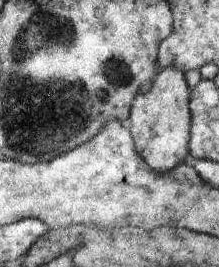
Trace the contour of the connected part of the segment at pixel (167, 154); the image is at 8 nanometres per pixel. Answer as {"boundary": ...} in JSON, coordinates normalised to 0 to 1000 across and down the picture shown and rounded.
{"boundary":[[[781,243],[726,262],[680,341],[653,356],[626,356],[594,408],[575,464],[603,509],[616,566],[731,659],[753,659],[753,648],[868,596],[868,352],[872,333],[854,318],[845,277]]]}

